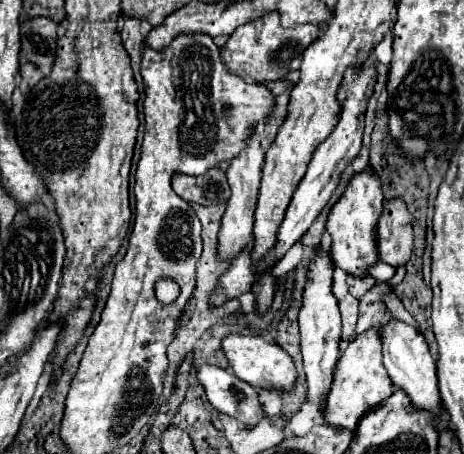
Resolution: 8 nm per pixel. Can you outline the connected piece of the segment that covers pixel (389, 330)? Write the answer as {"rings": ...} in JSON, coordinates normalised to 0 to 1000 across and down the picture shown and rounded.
{"rings":[[[845,698],[836,711],[819,716],[819,742],[823,742],[823,778],[828,778],[828,808],[853,852],[875,861],[875,870],[888,879],[888,888],[905,901],[922,901],[935,910],[935,932],[948,941],[948,866],[944,866],[944,835],[940,835],[940,804],[931,795],[931,782],[922,773],[922,760],[914,751],[914,738],[888,720],[866,711],[862,703]]]}

